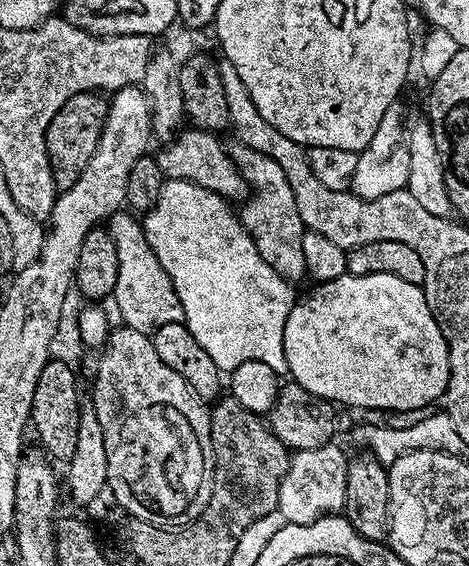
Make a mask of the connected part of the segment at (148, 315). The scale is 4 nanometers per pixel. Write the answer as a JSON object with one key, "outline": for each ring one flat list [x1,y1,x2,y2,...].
{"outline":[[115,213,108,221,108,230,114,239,118,256,118,282,115,284,112,301,116,303,123,319,121,322,127,328,151,336,158,327,165,326,166,323,184,322,185,312,182,311,181,300,178,299,169,276,149,247,143,224,126,213]]}

